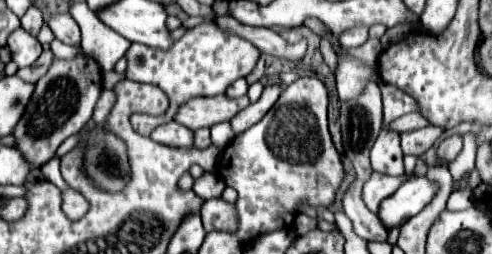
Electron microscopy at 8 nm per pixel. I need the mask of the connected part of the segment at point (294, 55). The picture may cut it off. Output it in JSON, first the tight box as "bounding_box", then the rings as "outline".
{"bounding_box":[218,17,306,61],"outline":[[[218,17],[218,25],[248,39],[250,43],[254,43],[262,53],[268,53],[272,57],[278,59],[288,59],[288,61],[302,61],[306,55],[306,41],[298,41],[298,43],[286,43],[278,33],[266,29],[266,27],[250,27],[244,25],[240,21],[236,21],[234,17]]]}

